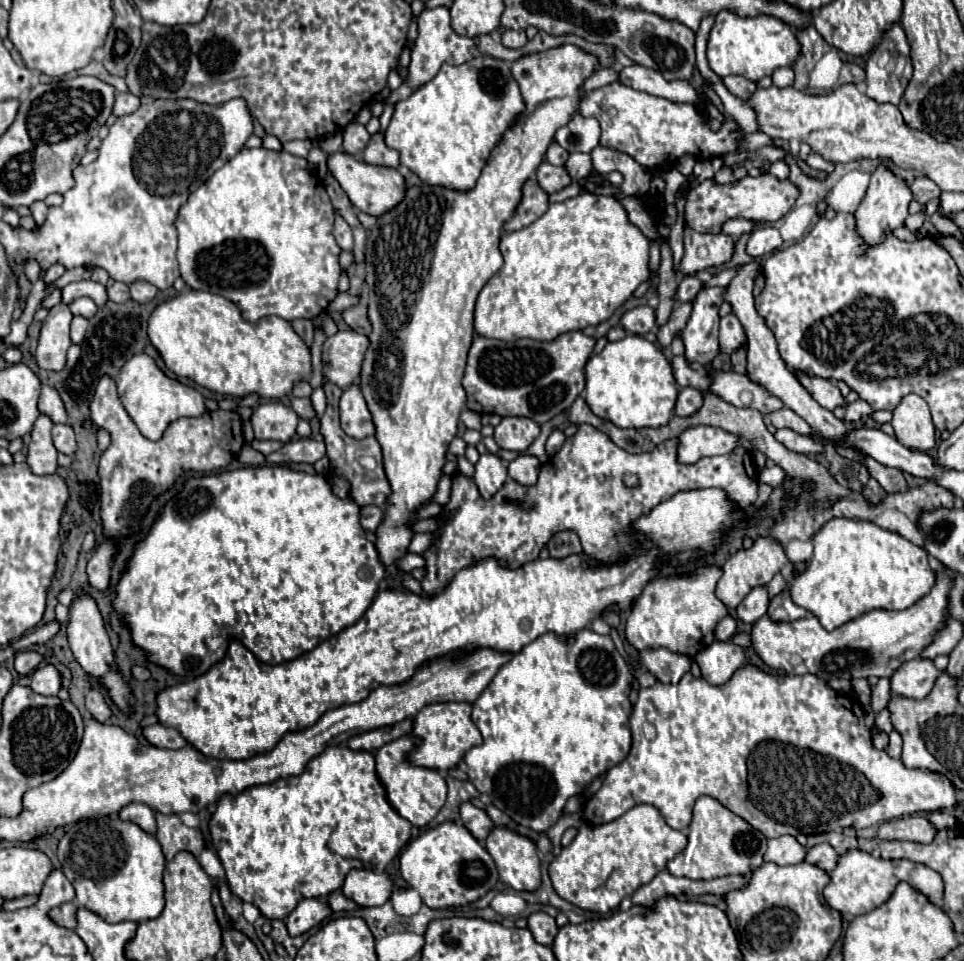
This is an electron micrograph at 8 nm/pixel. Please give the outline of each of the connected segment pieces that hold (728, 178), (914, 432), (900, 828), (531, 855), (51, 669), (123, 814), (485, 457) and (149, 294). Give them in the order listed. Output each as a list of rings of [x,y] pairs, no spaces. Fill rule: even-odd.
[[[721,168],[715,176],[713,176],[713,184],[729,184],[737,178],[745,176],[745,168],[739,168],[739,172],[727,172],[727,168]]]
[[[907,394],[893,410],[891,426],[895,438],[911,450],[931,450],[935,446],[935,428],[927,402],[917,394]]]
[[[903,816],[879,826],[877,836],[881,840],[911,840],[919,844],[931,844],[937,830],[927,816]]]
[[[495,826],[487,840],[485,848],[497,864],[499,878],[503,884],[513,890],[535,890],[541,884],[539,854],[533,840],[519,832]]]
[[[41,664],[31,674],[31,688],[43,696],[57,696],[61,690],[61,672],[53,664]]]
[[[129,804],[129,806],[121,808],[119,818],[135,822],[145,832],[155,834],[155,816],[153,816],[153,810],[147,804]]]
[[[493,452],[481,454],[479,462],[475,464],[475,474],[473,480],[481,492],[483,498],[491,498],[507,480],[507,466],[501,460],[501,456]]]
[[[135,280],[131,286],[129,286],[129,292],[131,292],[131,298],[133,300],[139,300],[139,302],[149,302],[153,300],[153,296],[157,294],[157,288],[149,282],[143,282],[143,280]]]

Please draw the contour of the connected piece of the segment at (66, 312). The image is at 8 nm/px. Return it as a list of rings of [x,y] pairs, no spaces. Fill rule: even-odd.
[[[65,304],[53,306],[49,316],[43,320],[39,346],[37,346],[37,364],[45,370],[63,370],[67,362],[67,348],[71,346],[69,338],[69,324],[71,324],[71,310]]]

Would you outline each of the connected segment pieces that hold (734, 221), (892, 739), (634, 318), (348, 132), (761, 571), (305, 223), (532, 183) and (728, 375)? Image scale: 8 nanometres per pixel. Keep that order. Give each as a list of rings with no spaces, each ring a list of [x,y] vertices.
[[[731,218],[731,220],[727,220],[727,222],[721,224],[721,232],[729,234],[733,238],[741,236],[743,232],[751,232],[751,230],[753,230],[753,222],[743,220],[743,218]]]
[[[895,730],[889,734],[887,754],[889,754],[891,758],[901,758],[901,736],[899,736],[899,732],[895,732]]]
[[[637,306],[637,308],[633,308],[621,316],[621,326],[629,334],[645,336],[655,326],[655,312],[649,306]]]
[[[351,122],[345,130],[343,130],[343,150],[347,154],[357,154],[361,152],[369,142],[369,132],[365,130],[363,124],[359,122]]]
[[[757,538],[753,542],[753,548],[749,550],[739,550],[735,552],[727,562],[725,566],[721,568],[723,570],[723,576],[721,580],[717,582],[717,590],[715,590],[715,596],[727,606],[727,608],[735,608],[755,586],[765,586],[769,584],[769,580],[783,568],[787,566],[789,560],[783,552],[783,548],[773,540],[773,538]]]
[[[243,148],[201,184],[177,214],[177,260],[181,276],[191,288],[227,296],[249,322],[257,322],[263,316],[279,316],[287,322],[297,318],[313,320],[317,314],[325,312],[339,292],[341,248],[331,234],[333,216],[335,210],[325,186],[309,172],[305,158],[297,158],[283,150]]]
[[[529,178],[525,182],[525,186],[523,186],[523,198],[521,198],[521,202],[517,206],[517,212],[515,212],[513,220],[505,224],[505,232],[507,234],[517,232],[517,230],[529,226],[531,222],[535,222],[547,210],[547,206],[549,206],[547,198],[549,196],[539,188],[537,180]]]
[[[733,370],[731,372],[717,372],[711,390],[717,396],[725,398],[729,404],[733,404],[737,408],[753,406],[763,416],[767,416],[775,410],[781,410],[785,406],[779,398],[765,392],[761,386],[751,382],[745,374],[737,374]]]

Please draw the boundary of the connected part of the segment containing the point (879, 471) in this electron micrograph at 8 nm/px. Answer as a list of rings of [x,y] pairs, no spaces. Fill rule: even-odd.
[[[867,456],[865,460],[865,466],[869,470],[871,476],[875,476],[879,480],[879,484],[883,484],[883,488],[887,488],[889,494],[895,494],[895,492],[903,492],[907,488],[907,482],[903,478],[903,472],[897,470],[897,468],[887,468],[875,460],[871,460]]]

